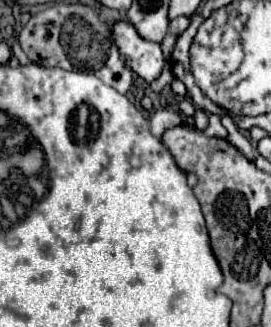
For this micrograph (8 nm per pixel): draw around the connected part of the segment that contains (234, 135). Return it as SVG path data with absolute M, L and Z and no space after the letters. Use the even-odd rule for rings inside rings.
M223 116L221 120L223 120L223 126L225 126L227 132L229 132L227 140L229 140L229 142L231 142L247 160L255 160L255 150L251 148L251 142L239 132L239 128L237 128L235 122L231 120L231 116Z

